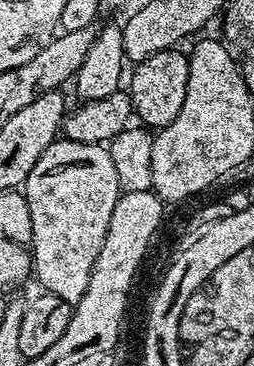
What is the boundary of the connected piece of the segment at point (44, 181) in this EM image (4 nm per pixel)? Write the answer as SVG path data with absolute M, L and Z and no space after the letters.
M65 136L59 137L48 148L44 156L36 160L32 172L28 172L24 183L24 193L28 200L28 212L32 212L32 274L43 291L71 304L80 300L88 289L88 276L92 276L92 264L100 256L104 236L108 236L108 220L112 220L112 208L120 193L116 180L116 167L112 164L109 149L102 144L80 144Z

